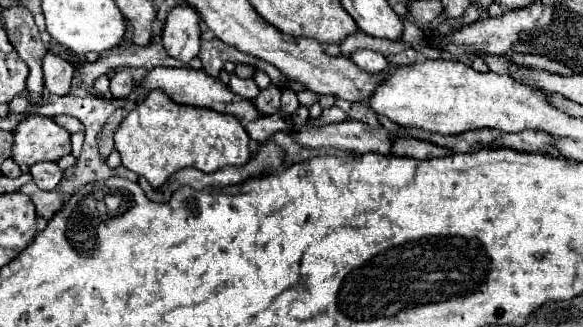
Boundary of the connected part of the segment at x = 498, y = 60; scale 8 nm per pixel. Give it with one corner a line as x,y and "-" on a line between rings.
481,54
481,58
485,60
485,64
493,70
493,72
499,72
499,74
505,74
507,72
507,60
503,56
487,56
487,54

